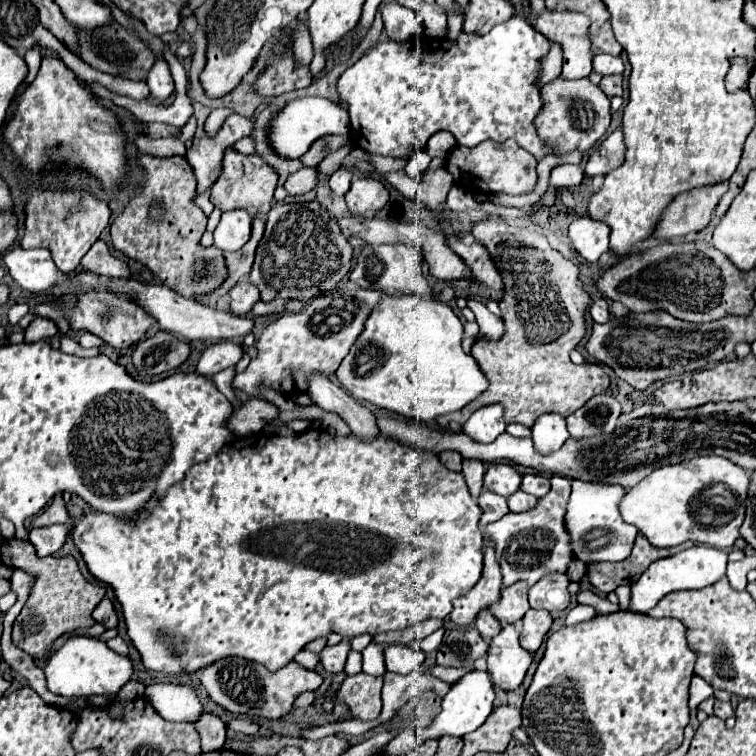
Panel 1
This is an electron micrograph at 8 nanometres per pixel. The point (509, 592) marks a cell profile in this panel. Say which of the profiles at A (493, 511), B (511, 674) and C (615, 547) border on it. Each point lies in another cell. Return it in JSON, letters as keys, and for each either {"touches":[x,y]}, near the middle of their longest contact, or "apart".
{"A":"apart","B":{"touches":[510,623]},"C":"apart"}

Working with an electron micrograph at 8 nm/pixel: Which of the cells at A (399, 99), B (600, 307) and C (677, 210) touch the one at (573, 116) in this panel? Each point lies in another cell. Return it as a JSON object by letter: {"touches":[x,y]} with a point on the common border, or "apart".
{"A":{"touches":[535,125]},"B":"apart","C":"apart"}

